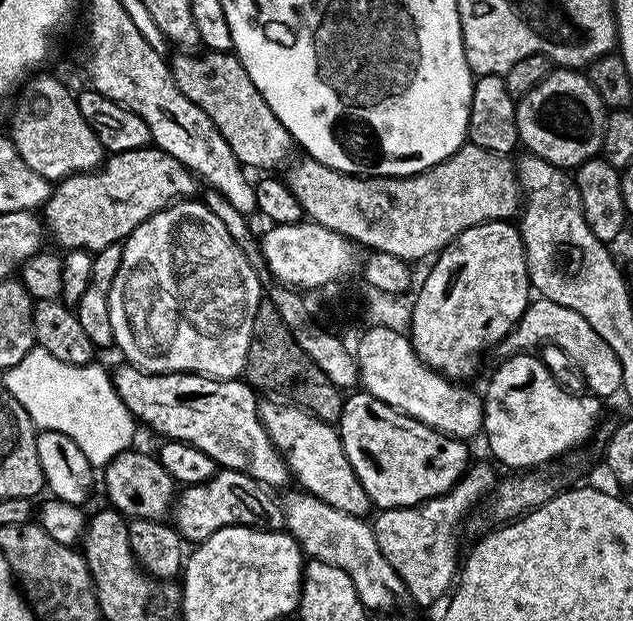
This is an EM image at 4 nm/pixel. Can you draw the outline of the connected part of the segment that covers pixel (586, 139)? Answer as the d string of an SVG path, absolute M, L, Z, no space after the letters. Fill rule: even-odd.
M554 69L516 105L516 124L520 143L531 154L565 169L580 167L588 159L601 154L604 126L608 120L604 99L594 89L587 74L576 69Z

